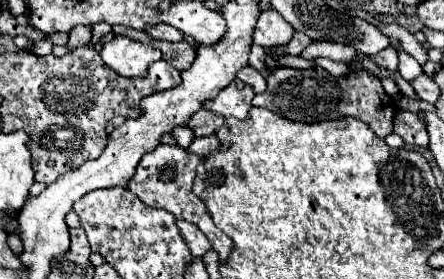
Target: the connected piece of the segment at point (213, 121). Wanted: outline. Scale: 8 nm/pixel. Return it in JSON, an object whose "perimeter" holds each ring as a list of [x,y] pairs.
{"perimeter":[[[201,108],[199,112],[195,112],[195,114],[189,118],[187,128],[191,128],[195,136],[211,136],[211,134],[215,134],[215,130],[217,130],[221,124],[223,124],[223,116],[217,116],[217,114],[213,114],[213,112]]]}

